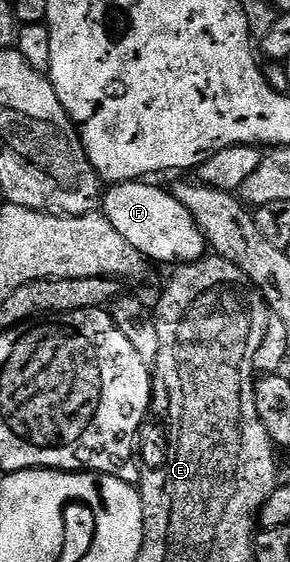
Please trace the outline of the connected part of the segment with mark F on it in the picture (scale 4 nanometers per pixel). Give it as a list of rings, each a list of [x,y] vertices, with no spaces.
[[[139,179],[111,184],[100,202],[101,212],[108,223],[112,223],[112,227],[116,227],[116,231],[120,231],[120,235],[124,235],[124,239],[128,239],[128,243],[132,243],[132,247],[136,247],[147,262],[163,261],[174,267],[201,261],[207,256],[208,246],[196,219],[169,188],[161,189],[150,183],[149,180]]]

